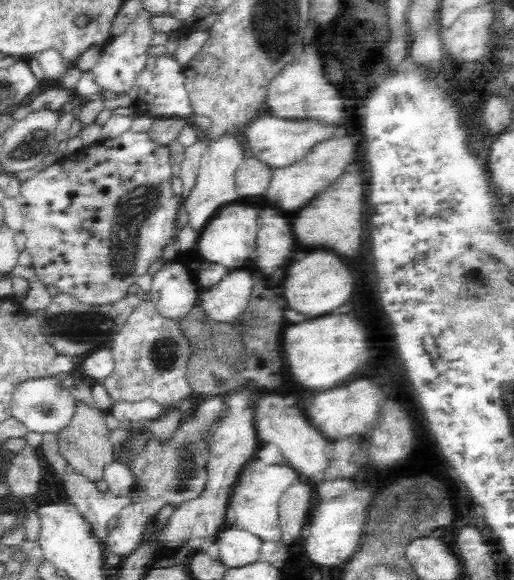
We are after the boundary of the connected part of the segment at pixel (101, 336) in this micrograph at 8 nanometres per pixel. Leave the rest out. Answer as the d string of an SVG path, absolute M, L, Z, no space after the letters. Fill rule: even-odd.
M141 289L136 294L127 294L116 302L101 305L84 304L72 295L59 292L45 308L45 314L39 318L39 324L48 342L54 345L59 353L77 360L83 357L80 354L85 356L86 352L100 348L106 341L110 342L114 334L124 326L130 313L144 300L149 300L149 295Z

